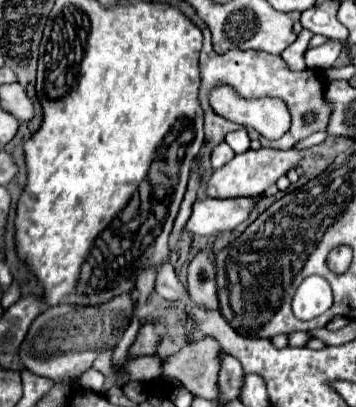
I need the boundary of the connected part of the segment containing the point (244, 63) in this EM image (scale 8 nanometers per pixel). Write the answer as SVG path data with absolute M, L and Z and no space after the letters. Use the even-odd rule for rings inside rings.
M205 28L203 30L203 50L201 50L201 78L203 84L199 88L199 100L203 104L205 110L205 132L207 132L207 146L201 150L201 164L205 166L205 176L203 180L207 182L211 176L211 166L209 166L209 152L213 146L217 146L225 140L227 132L240 129L240 125L219 116L217 112L213 112L211 104L209 104L209 92L213 90L213 86L217 84L227 84L231 88L237 88L241 92L241 96L245 100L253 100L253 98L281 98L289 112L291 112L291 128L287 130L285 136L281 136L279 140L267 140L261 138L261 146L267 148L277 148L277 150L289 150L295 142L299 142L301 138L317 132L317 130L325 130L327 126L327 118L329 118L329 104L323 100L323 80L319 78L319 72L311 72L311 70L303 70L303 72L291 72L281 56L273 56L267 52L259 52L259 50L229 50L225 54L217 54L211 48L211 34ZM313 114L315 120L313 122L305 122L305 116Z

